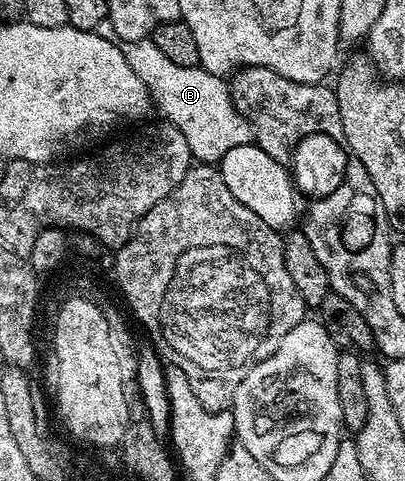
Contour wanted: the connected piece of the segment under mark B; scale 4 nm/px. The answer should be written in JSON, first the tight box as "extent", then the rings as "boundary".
{"extent":[123,38,252,164],"boundary":[[[141,38],[138,42],[125,43],[123,45],[125,58],[132,70],[136,72],[145,88],[150,93],[151,101],[161,110],[161,114],[168,122],[173,124],[183,133],[188,143],[191,157],[202,164],[219,163],[223,156],[232,148],[247,145],[252,138],[245,119],[231,102],[229,83],[221,75],[208,73],[200,66],[184,68],[183,65],[175,64],[161,52],[154,42],[149,38]]]}

